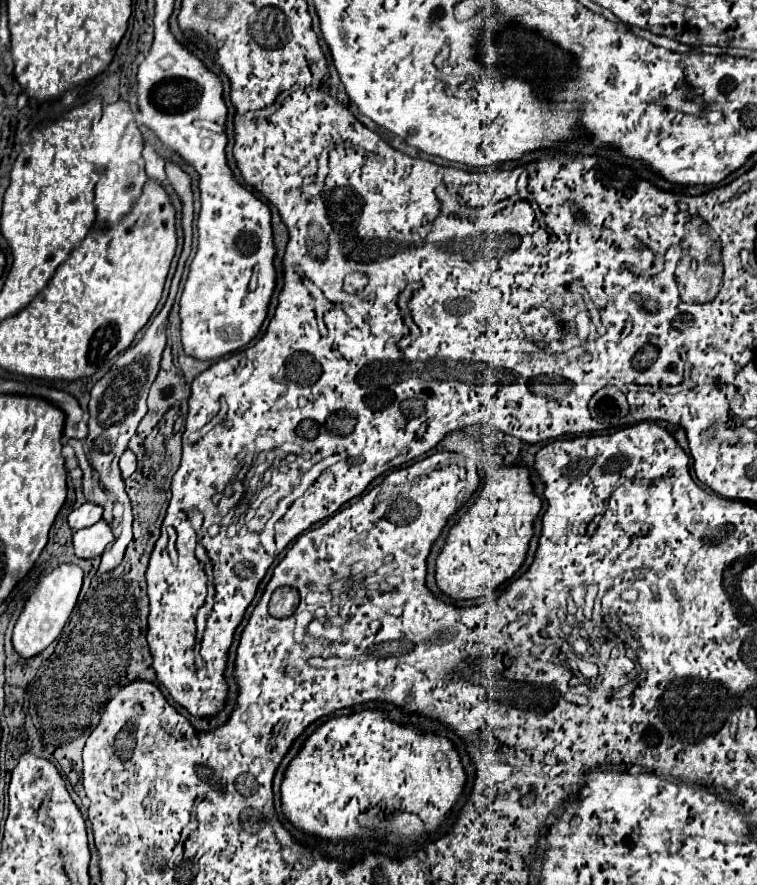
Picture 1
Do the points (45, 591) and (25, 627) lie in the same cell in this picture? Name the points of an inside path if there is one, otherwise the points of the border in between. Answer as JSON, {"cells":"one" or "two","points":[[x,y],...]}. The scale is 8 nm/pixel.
{"cells":"one","points":[[23,625]]}

